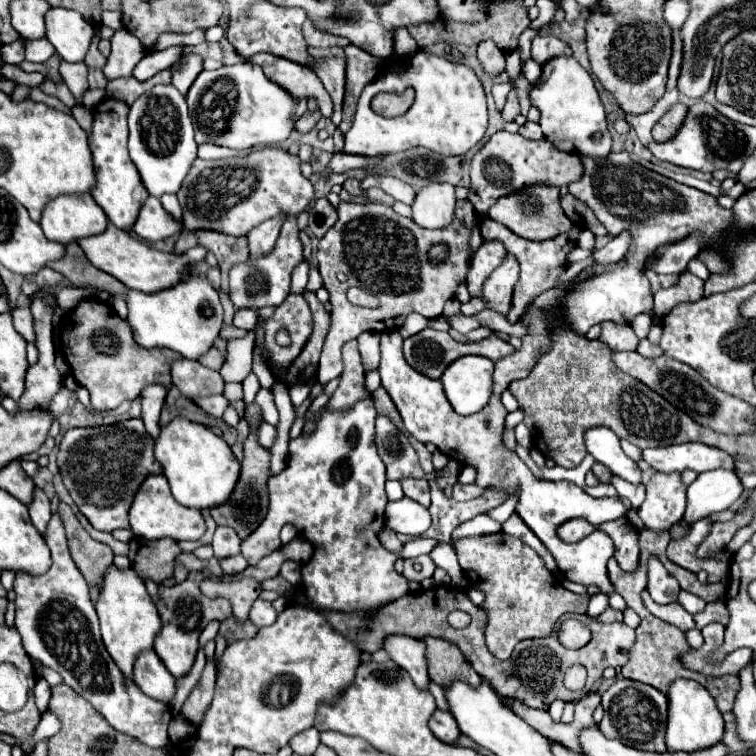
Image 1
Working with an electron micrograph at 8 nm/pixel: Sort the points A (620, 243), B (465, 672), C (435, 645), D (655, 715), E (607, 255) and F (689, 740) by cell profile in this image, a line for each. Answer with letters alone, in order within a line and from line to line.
A E
B C
D
F

